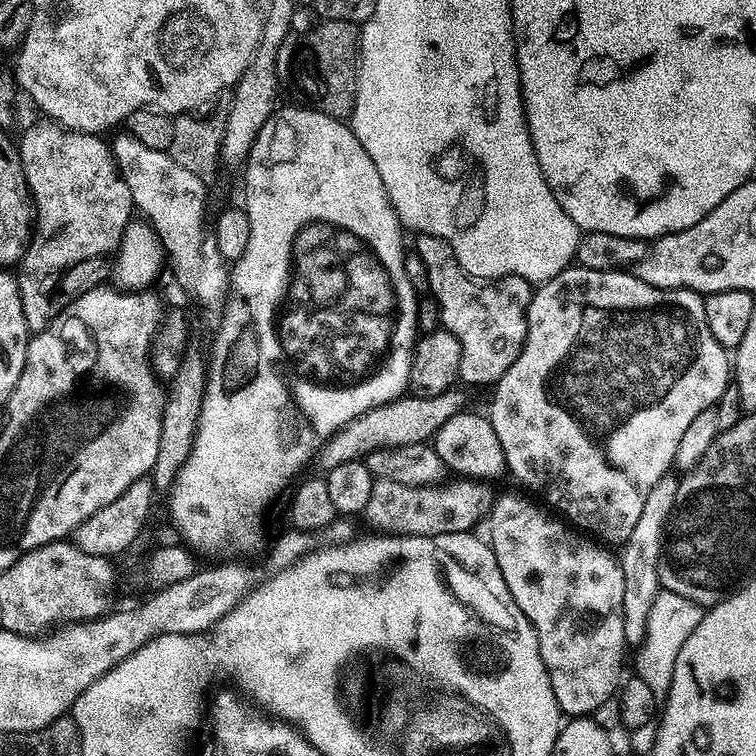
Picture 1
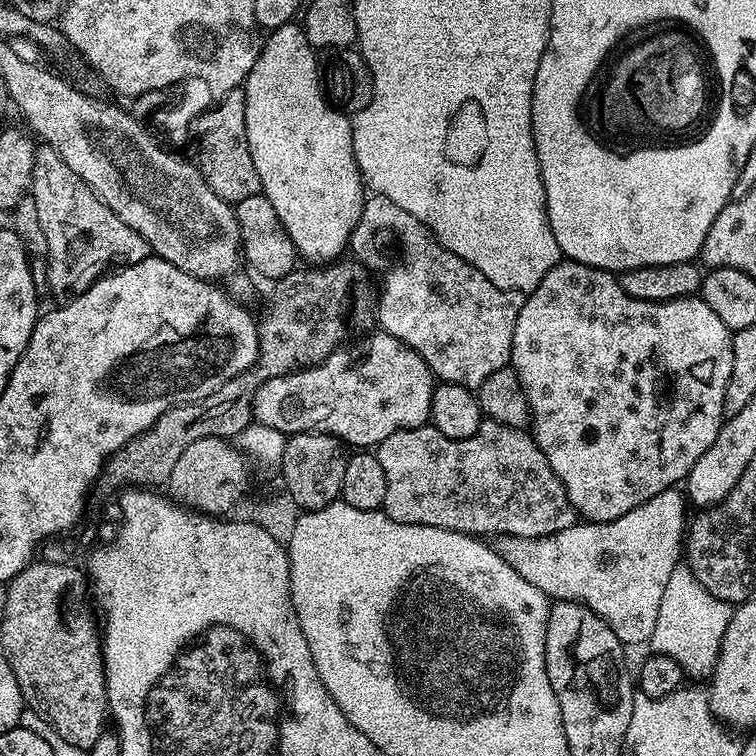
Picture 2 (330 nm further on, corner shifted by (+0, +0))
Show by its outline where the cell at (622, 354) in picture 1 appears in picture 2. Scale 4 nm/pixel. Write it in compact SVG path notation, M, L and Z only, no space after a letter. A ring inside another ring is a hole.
M567 258L561 259L542 282L524 297L524 305L518 314L518 322L514 322L514 346L510 367L518 374L518 382L526 394L526 402L532 411L530 435L541 448L546 461L561 480L577 513L585 521L597 524L610 522L614 518L622 518L622 514L630 514L642 502L662 494L662 490L675 488L687 477L688 471L710 450L710 442L718 438L718 430L724 423L724 395L726 382L730 382L730 366L734 362L732 353L731 328L727 328L706 306L699 295L683 296L666 302L646 302L638 298L630 298L626 290L622 290L619 279L613 273L604 272L601 268L586 266L582 262L574 262Z

